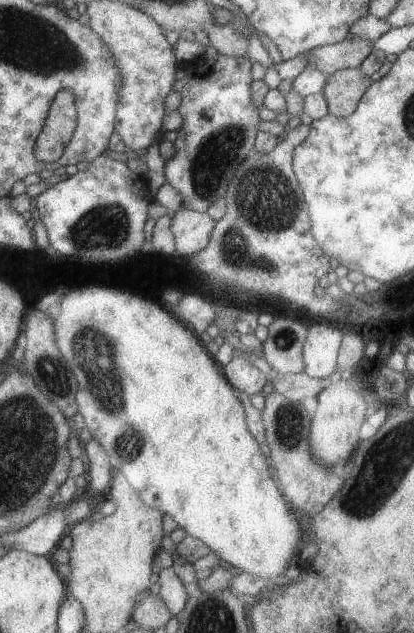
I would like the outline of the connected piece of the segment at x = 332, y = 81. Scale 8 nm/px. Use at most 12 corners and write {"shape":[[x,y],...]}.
{"shape":[[360,69],[334,72],[323,89],[329,114],[353,114],[370,84]]}

